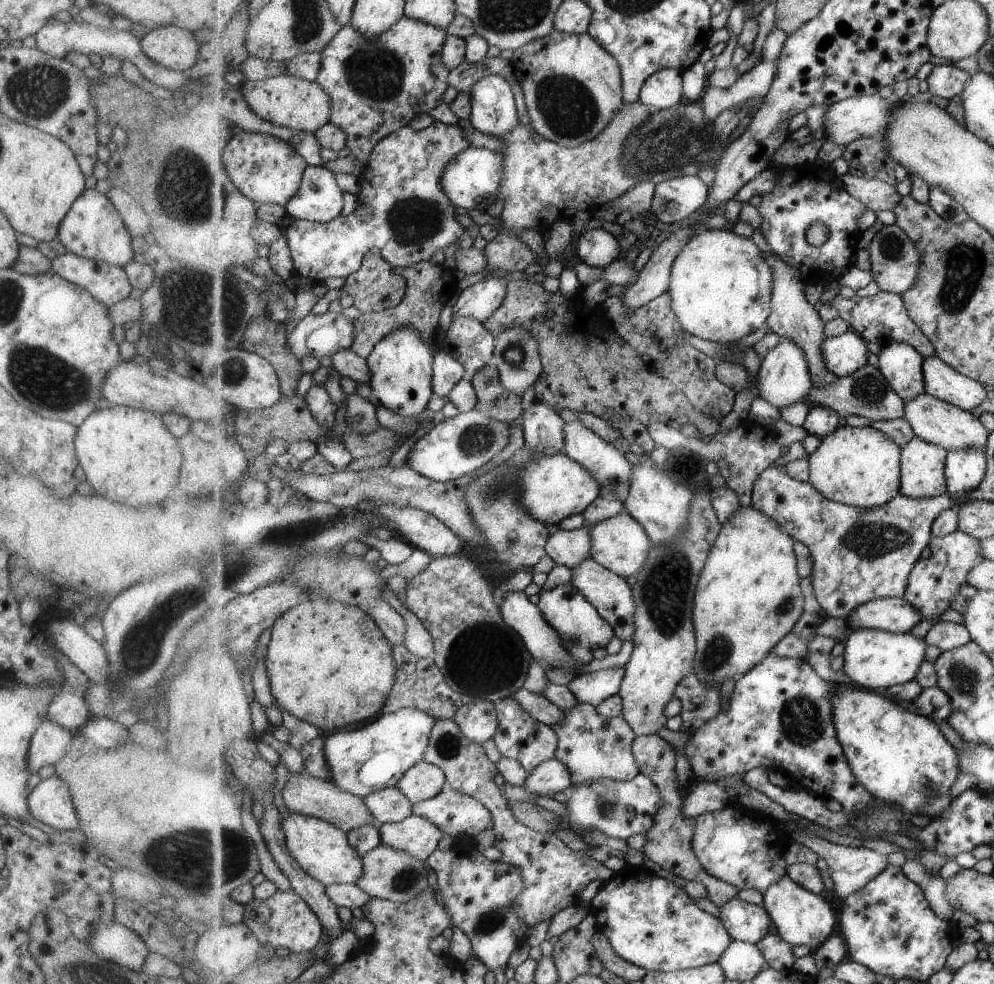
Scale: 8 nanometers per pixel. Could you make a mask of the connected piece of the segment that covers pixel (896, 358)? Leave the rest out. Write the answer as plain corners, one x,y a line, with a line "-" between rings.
891,341
878,355
878,368
903,401
913,400
926,392
925,360
911,344

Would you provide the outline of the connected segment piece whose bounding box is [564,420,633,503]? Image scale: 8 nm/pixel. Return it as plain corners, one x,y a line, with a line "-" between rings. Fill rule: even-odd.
581,420
565,424
565,454
572,460
585,466
593,478
601,486
600,498
607,500
621,500
625,503
629,490
631,490
631,478
633,478
633,464
625,458
625,454
615,448
613,444
602,440
599,434
590,430

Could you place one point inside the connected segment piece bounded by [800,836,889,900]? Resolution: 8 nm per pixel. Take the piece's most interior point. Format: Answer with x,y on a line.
853,868

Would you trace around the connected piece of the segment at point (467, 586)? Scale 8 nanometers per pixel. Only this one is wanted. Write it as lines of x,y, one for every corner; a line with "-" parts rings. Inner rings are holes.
433,557
425,572
404,579
402,606
407,606
431,632
435,663
453,690
479,699
505,699
522,688
533,654
523,638
505,622
495,604
494,590
474,558

